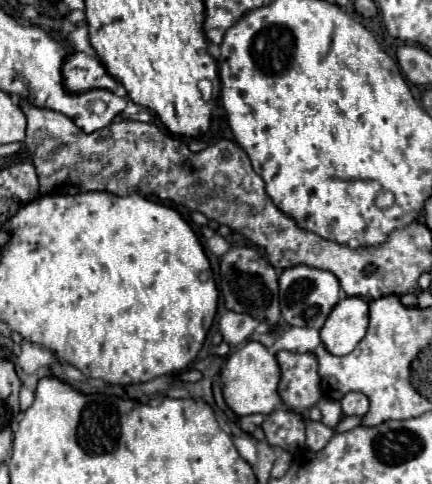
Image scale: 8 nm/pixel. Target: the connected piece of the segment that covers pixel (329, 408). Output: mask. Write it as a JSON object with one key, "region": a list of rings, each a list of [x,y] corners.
{"region":[[[320,400],[318,402],[318,408],[322,410],[322,422],[326,424],[326,426],[330,426],[330,428],[334,428],[336,424],[338,424],[338,418],[340,418],[340,414],[342,414],[342,408],[340,408],[340,404],[338,402],[332,402],[332,400]]]}

